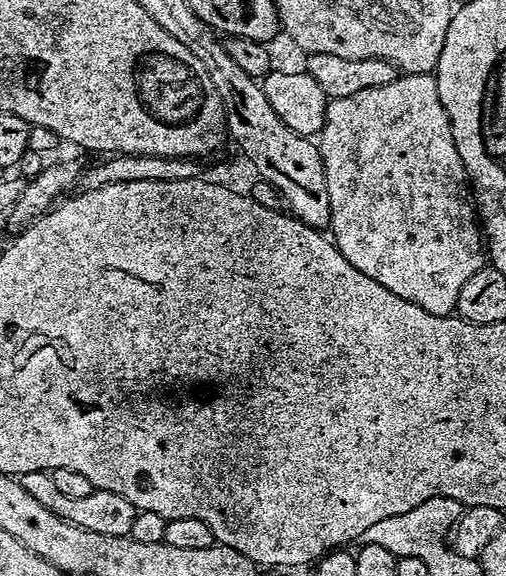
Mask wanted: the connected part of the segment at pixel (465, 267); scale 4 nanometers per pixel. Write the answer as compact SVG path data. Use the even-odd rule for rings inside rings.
M434 73L398 75L392 83L384 83L384 87L368 87L368 91L356 91L356 95L329 98L326 124L316 137L316 144L324 163L324 179L328 183L328 229L332 234L334 246L344 255L344 259L348 259L348 263L352 263L356 271L364 271L368 279L376 279L380 287L388 287L392 295L400 295L400 299L408 299L408 303L416 303L416 307L424 307L424 311L437 317L451 316L458 308L460 287L464 287L464 283L468 283L468 279L472 279L476 271L484 268L488 261L488 250L484 244L484 233L480 228L479 218L476 216L476 205L468 188L466 168L460 159L460 151L456 151L444 103L440 103L437 76Z

